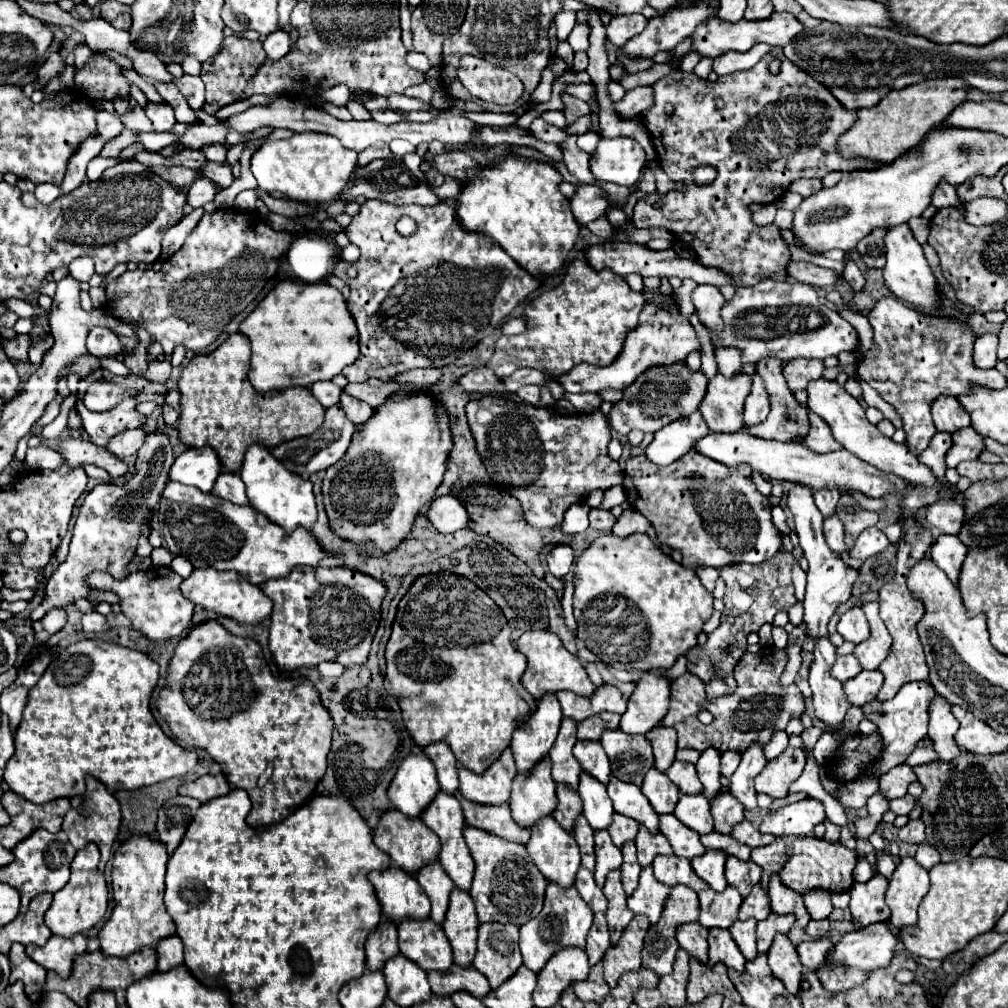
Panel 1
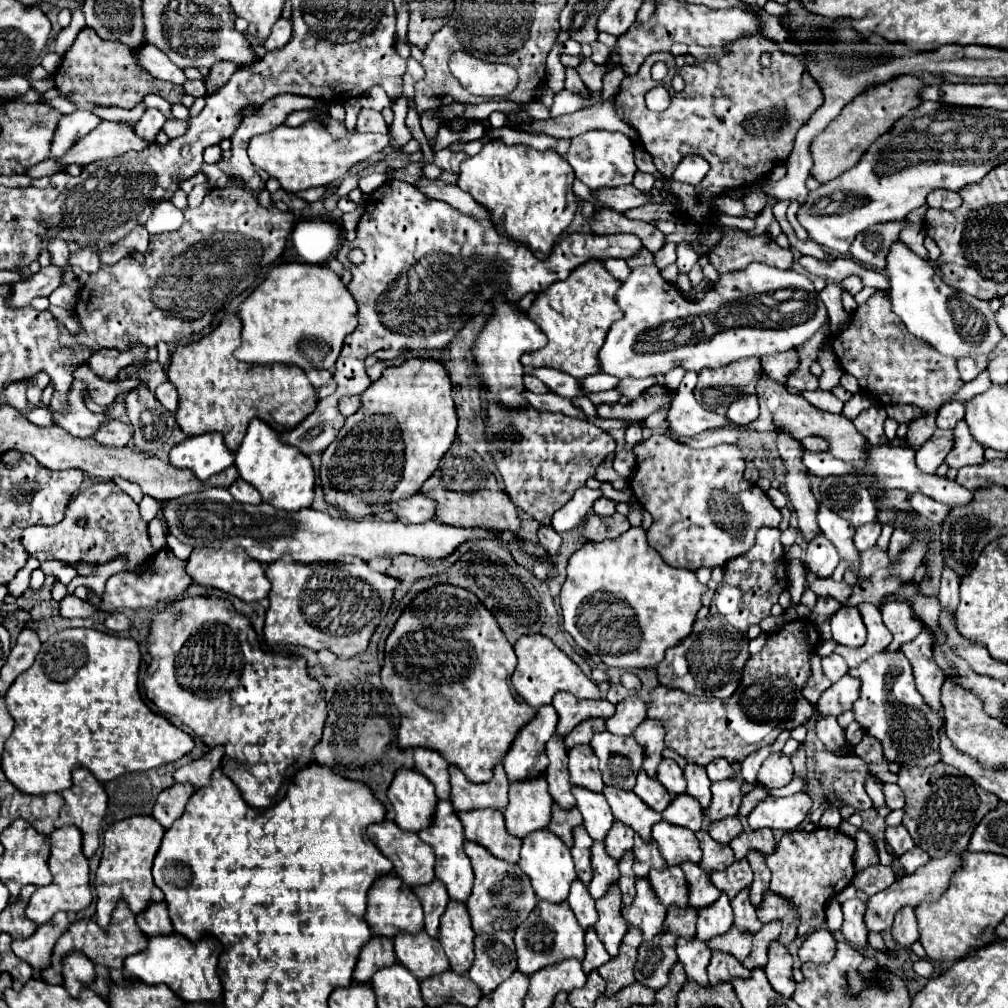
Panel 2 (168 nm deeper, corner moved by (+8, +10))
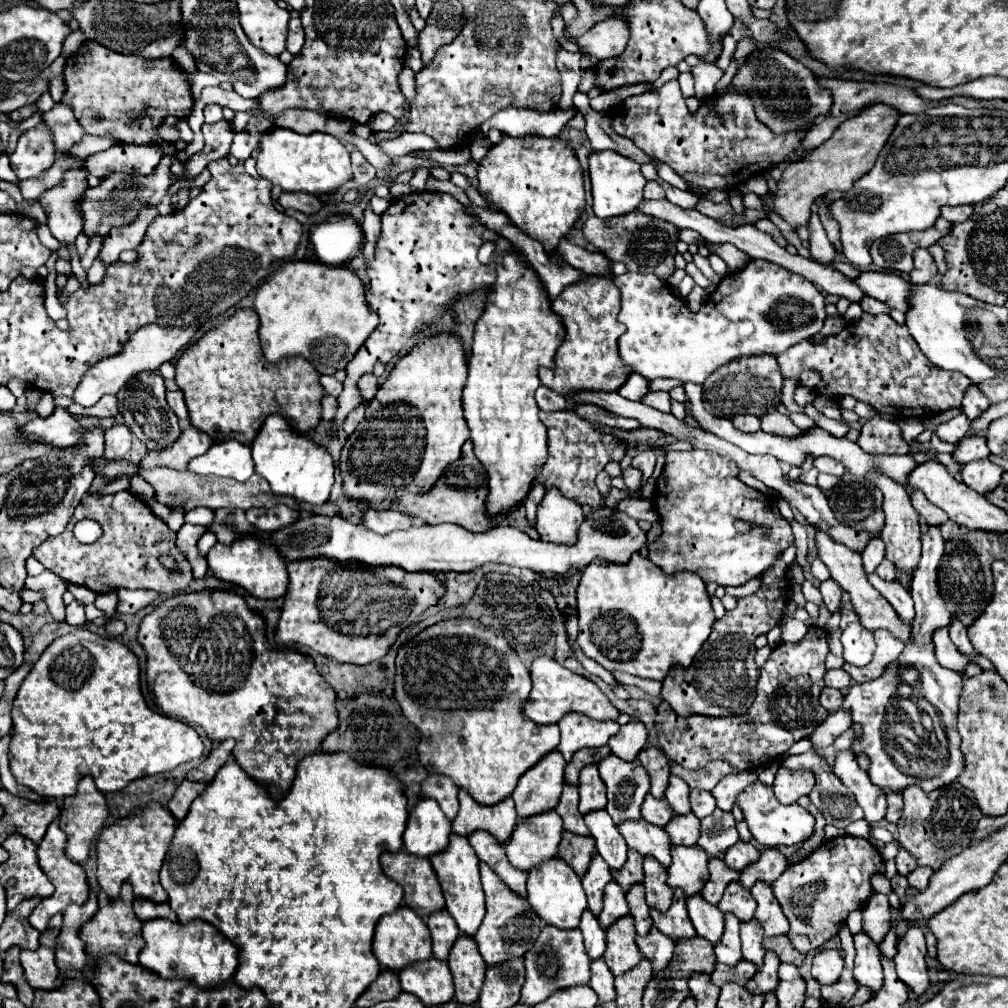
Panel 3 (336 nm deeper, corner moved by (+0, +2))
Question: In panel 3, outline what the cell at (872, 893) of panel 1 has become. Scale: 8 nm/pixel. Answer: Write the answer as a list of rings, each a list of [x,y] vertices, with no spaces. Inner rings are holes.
[[[864,932],[854,936],[854,944],[856,944],[856,966],[852,978],[856,980],[858,986],[866,986],[870,992],[876,994],[882,986],[882,966],[878,958],[880,952]]]

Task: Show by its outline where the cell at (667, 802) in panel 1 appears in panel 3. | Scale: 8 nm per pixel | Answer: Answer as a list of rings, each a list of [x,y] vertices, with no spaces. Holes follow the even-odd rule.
[[[650,794],[646,796],[644,804],[642,804],[642,818],[654,826],[660,826],[664,828],[672,818],[674,818],[674,812],[672,808],[668,806],[668,800],[666,798],[652,798]]]

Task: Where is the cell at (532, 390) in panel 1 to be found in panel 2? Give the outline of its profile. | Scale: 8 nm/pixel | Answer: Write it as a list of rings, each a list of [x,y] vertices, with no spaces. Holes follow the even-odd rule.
[[[530,374],[524,376],[524,386],[526,386],[526,390],[530,390],[530,392],[534,392],[534,394],[546,394],[546,392],[548,392],[548,388],[546,388],[538,378],[534,378],[534,376],[530,376]]]

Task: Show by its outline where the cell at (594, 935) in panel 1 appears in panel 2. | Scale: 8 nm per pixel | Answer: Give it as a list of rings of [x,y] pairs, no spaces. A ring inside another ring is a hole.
[[[586,930],[586,956],[582,960],[582,968],[586,974],[590,974],[592,970],[600,968],[602,964],[606,964],[610,960],[610,956],[604,950],[604,944],[598,940],[596,930]]]

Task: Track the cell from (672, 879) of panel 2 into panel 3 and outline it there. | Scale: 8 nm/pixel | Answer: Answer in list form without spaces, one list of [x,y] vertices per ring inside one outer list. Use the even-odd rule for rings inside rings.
[[[674,890],[674,902],[668,912],[664,912],[664,914],[658,914],[656,910],[652,910],[652,912],[654,912],[652,914],[654,926],[662,934],[672,938],[674,942],[696,936],[696,930],[694,930],[694,926],[688,918],[688,912],[686,912],[686,898],[684,898],[682,890]]]

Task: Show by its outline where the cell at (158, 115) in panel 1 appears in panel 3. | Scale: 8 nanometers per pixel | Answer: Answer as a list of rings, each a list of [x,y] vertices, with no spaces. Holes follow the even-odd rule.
[[[120,144],[112,146],[104,152],[92,154],[84,160],[84,166],[88,174],[96,178],[106,178],[114,172],[124,174],[150,174],[156,168],[156,162],[160,162],[162,152],[160,146],[136,146],[136,144]]]

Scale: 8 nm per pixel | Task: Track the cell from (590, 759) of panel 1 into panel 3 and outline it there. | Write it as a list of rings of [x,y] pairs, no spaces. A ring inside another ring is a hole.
[[[586,766],[580,772],[580,814],[588,814],[592,810],[604,810],[606,806],[606,790],[604,782],[600,782],[598,766]]]

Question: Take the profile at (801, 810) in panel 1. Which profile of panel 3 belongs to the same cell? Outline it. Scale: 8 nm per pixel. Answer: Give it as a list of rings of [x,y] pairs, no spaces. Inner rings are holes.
[[[758,780],[738,794],[736,804],[742,810],[744,822],[748,824],[748,830],[752,832],[754,840],[758,840],[764,846],[770,846],[770,848],[798,846],[814,834],[814,816],[810,812],[806,812],[800,804],[790,804],[790,806],[780,804],[774,796],[774,790],[770,786],[764,786]]]

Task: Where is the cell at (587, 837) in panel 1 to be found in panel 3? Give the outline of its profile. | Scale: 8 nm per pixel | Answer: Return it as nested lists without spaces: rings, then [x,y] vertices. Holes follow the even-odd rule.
[[[596,854],[592,858],[592,864],[588,868],[588,872],[582,878],[582,886],[586,890],[588,896],[588,910],[592,910],[596,916],[602,910],[602,894],[604,894],[604,886],[612,880],[612,872],[610,866]]]

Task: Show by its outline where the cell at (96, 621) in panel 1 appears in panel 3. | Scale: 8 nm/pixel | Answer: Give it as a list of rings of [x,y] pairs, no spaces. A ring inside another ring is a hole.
[[[74,600],[66,606],[66,622],[72,626],[84,626],[86,624],[86,614],[84,614],[84,604]]]

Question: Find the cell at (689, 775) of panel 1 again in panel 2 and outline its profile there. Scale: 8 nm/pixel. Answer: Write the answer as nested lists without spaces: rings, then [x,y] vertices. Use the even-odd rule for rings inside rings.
[[[666,758],[662,760],[662,764],[658,766],[658,776],[656,776],[664,788],[672,794],[682,794],[686,792],[686,778],[682,774],[682,768],[676,764],[676,760]]]

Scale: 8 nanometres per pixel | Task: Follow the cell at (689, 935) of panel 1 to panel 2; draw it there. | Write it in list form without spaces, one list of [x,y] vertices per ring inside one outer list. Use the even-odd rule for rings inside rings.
[[[680,938],[680,942],[676,942],[676,952],[678,960],[684,964],[688,978],[708,986],[706,966],[712,956],[712,952],[708,952],[708,944],[700,942],[700,938]]]

